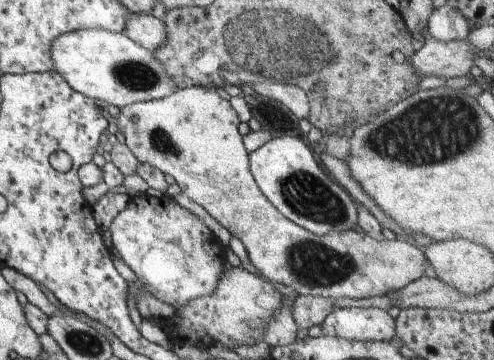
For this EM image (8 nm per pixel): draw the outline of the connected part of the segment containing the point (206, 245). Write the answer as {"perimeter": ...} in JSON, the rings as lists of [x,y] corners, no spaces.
{"perimeter":[[[164,194],[161,198],[136,195],[130,198],[125,210],[122,210],[112,222],[110,231],[114,248],[118,249],[122,259],[141,281],[141,284],[159,301],[187,306],[195,299],[213,296],[223,276],[226,262],[226,248],[220,240],[194,214],[179,206],[170,196]]]}

